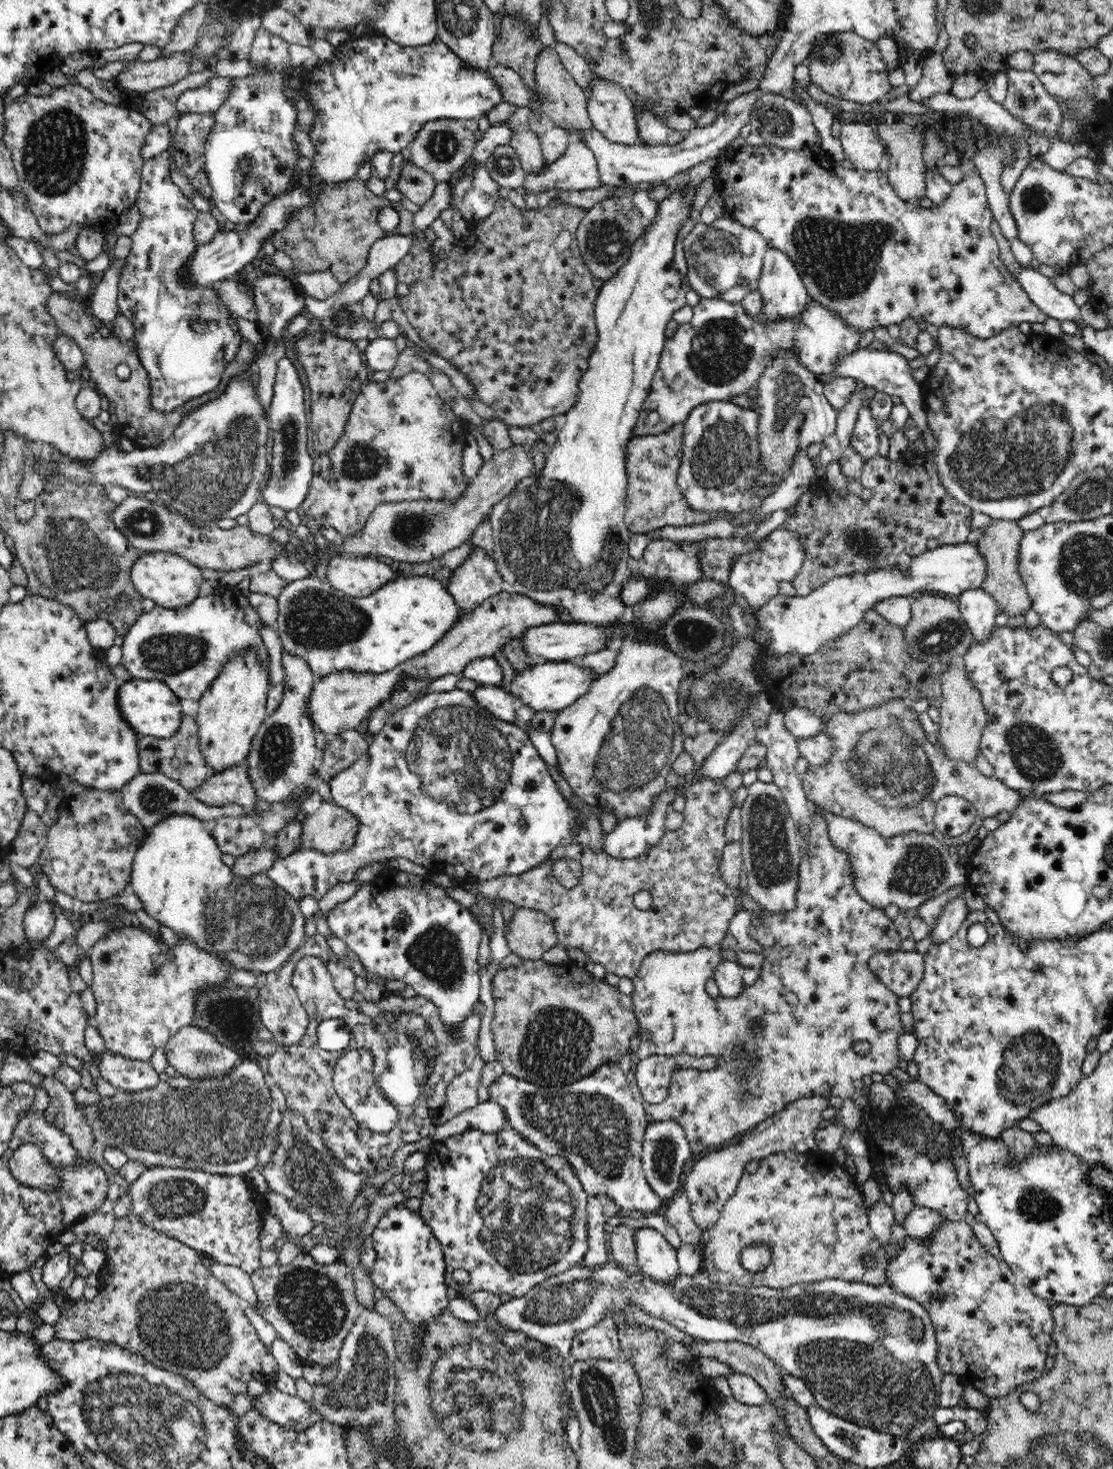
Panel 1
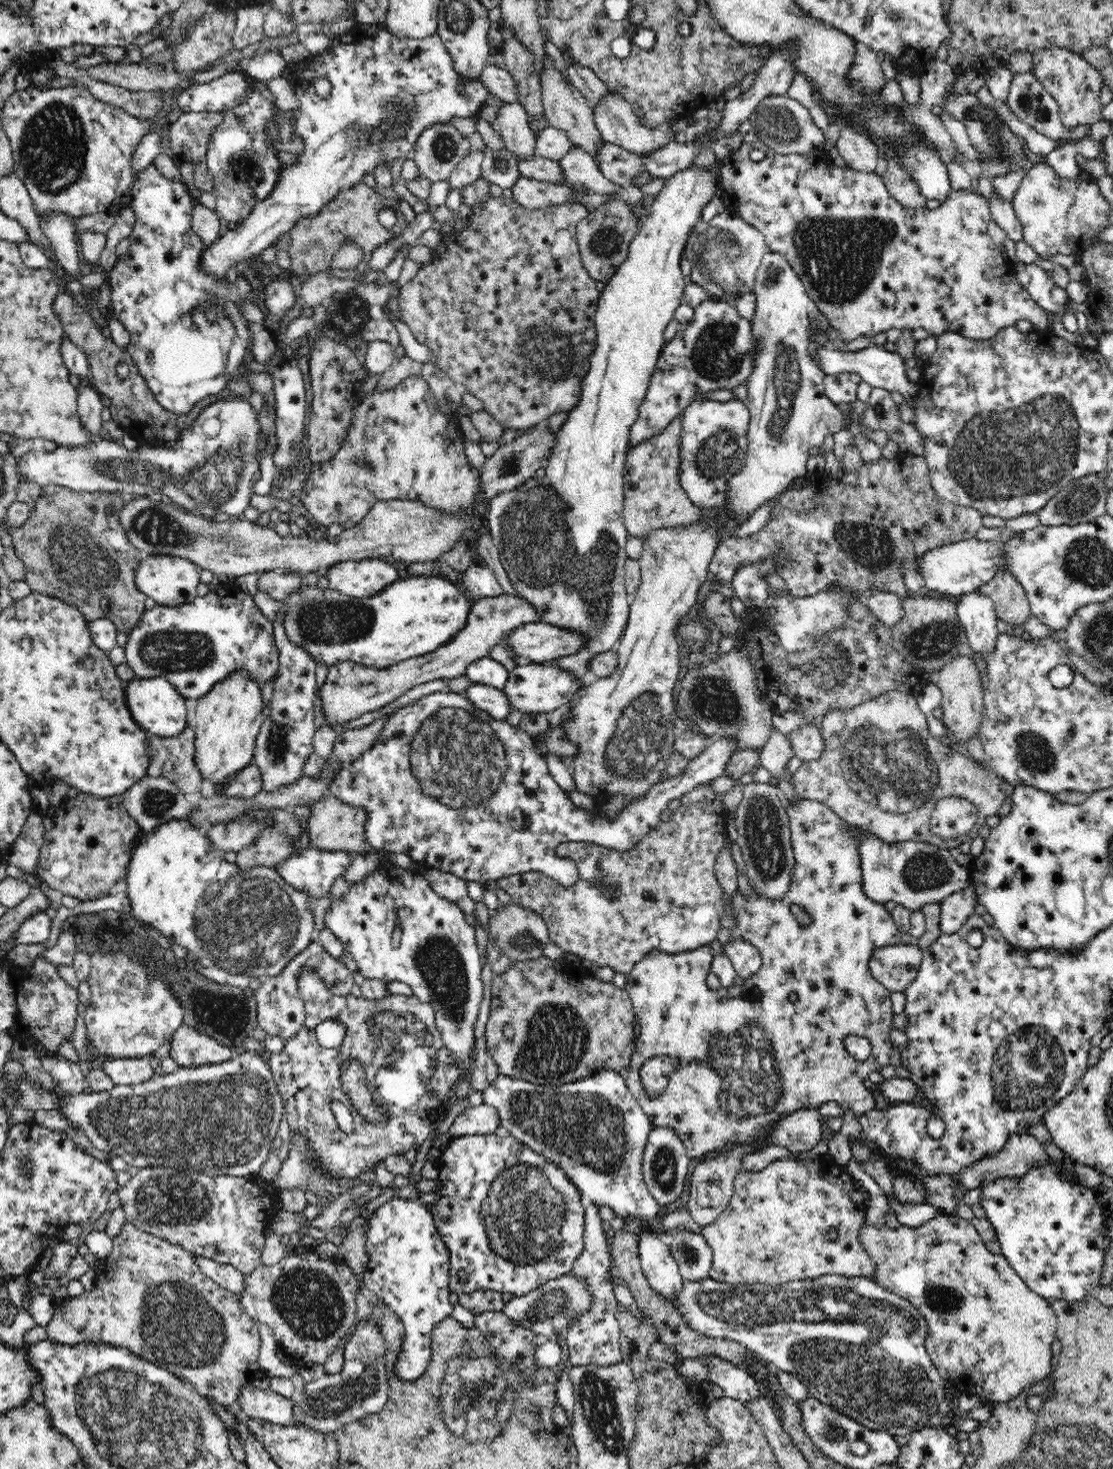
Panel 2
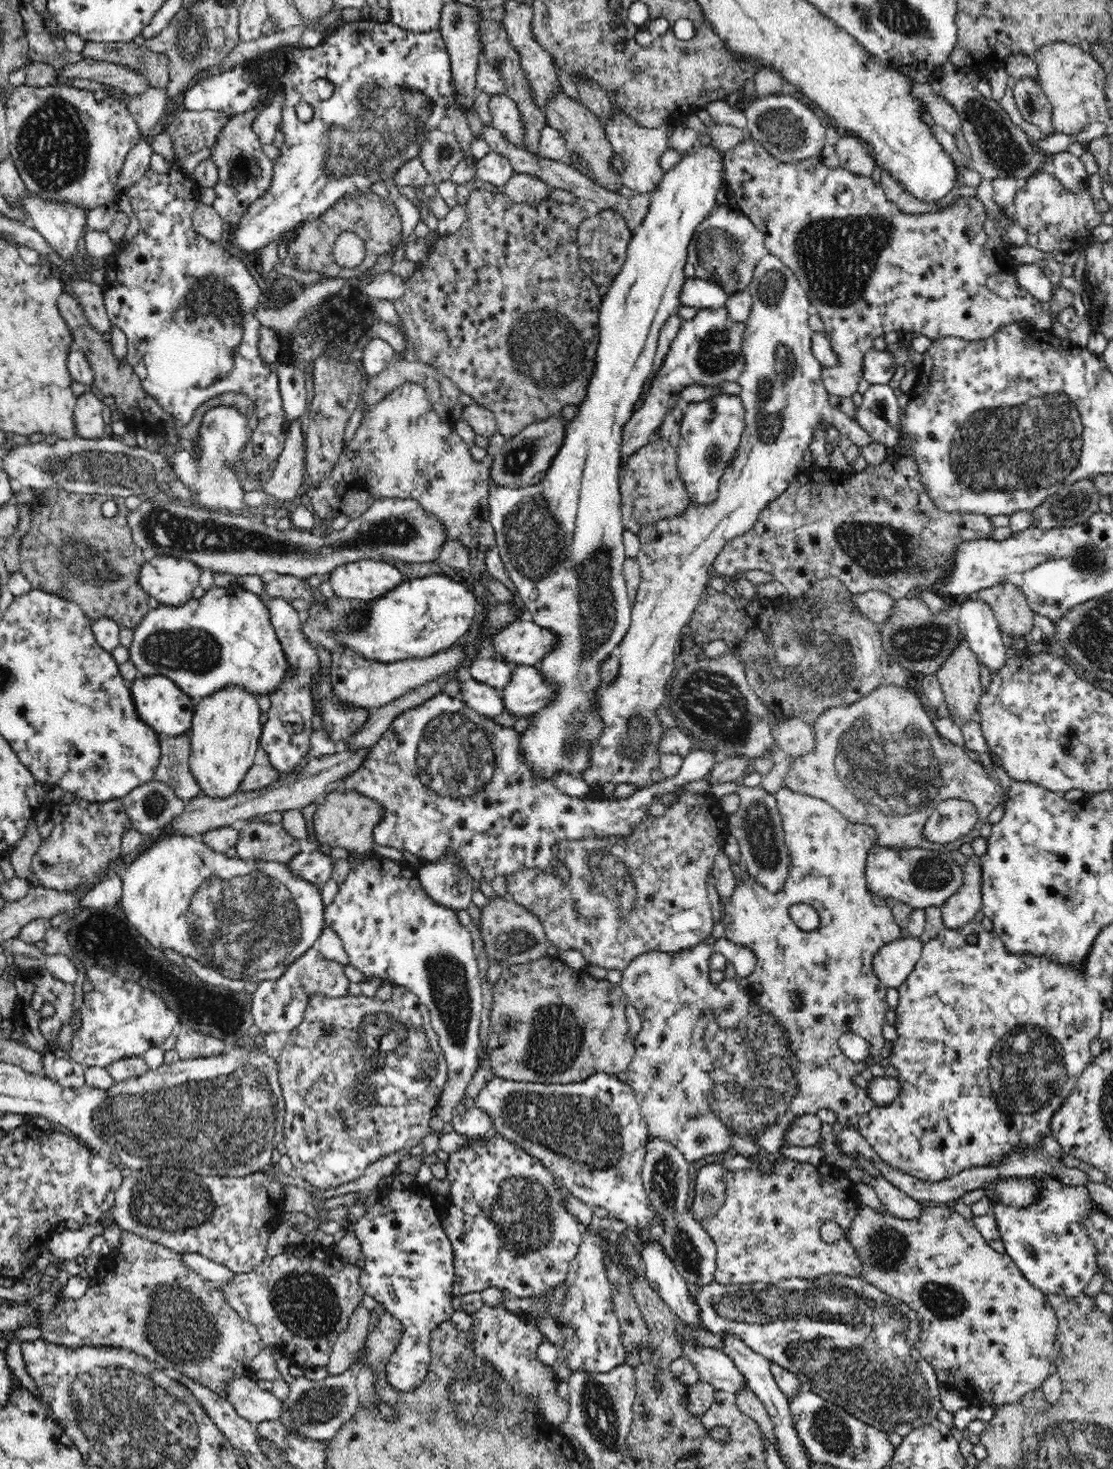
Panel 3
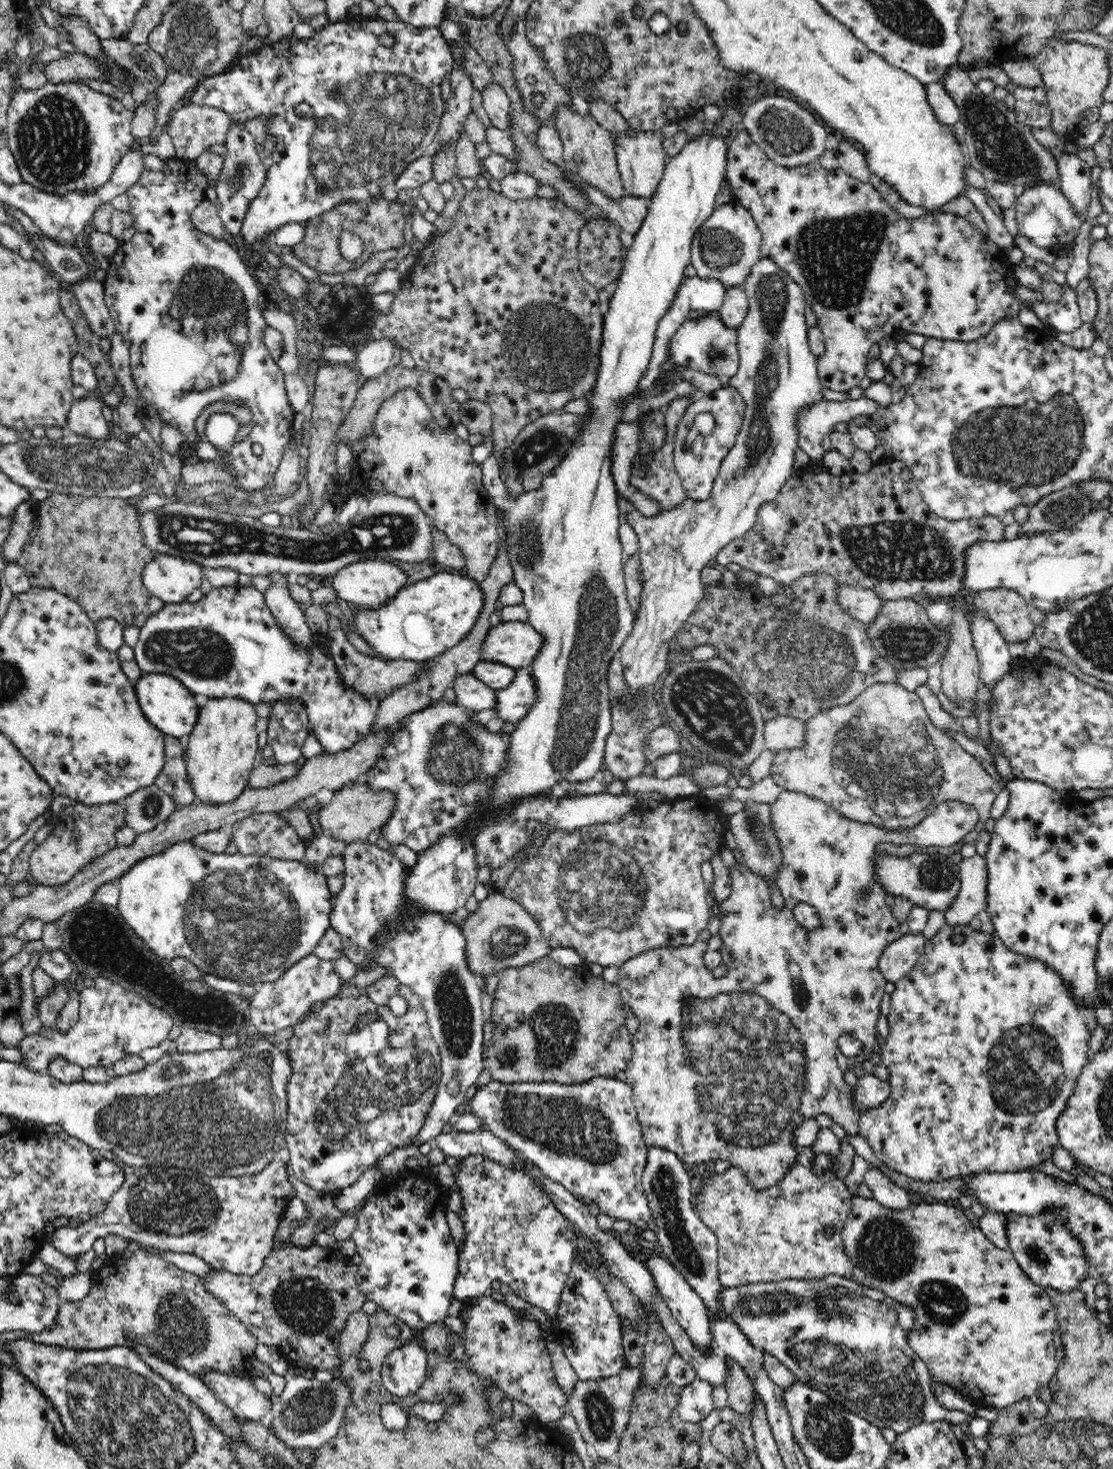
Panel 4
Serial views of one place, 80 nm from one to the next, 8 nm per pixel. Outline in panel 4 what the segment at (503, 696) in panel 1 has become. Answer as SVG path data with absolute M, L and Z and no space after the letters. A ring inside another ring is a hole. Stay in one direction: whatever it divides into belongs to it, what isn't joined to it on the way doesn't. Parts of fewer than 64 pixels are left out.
M472 672L456 676L452 688L456 693L457 702L466 710L482 712L494 709L497 690L484 684Z

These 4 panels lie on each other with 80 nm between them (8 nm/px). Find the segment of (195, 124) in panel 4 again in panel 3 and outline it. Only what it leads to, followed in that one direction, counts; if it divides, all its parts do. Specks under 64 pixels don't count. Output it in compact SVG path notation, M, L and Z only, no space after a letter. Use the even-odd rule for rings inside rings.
M184 110L167 117L166 131L173 144L175 156L187 158L202 148L213 147L228 119L230 116L214 110Z

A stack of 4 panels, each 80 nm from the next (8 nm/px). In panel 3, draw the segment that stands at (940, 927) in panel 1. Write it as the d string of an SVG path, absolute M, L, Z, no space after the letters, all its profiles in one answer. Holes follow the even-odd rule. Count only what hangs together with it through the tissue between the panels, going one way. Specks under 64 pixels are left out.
M973 854L962 866L962 870L962 886L941 907L945 928L962 928L976 916L978 910L981 910L980 857Z

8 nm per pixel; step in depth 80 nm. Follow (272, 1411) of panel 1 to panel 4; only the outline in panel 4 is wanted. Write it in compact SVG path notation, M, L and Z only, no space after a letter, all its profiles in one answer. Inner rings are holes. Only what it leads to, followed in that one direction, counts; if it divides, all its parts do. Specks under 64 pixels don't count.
M203 1369L197 1376L239 1418L258 1422L272 1410L272 1397L258 1391L250 1378L209 1369Z

